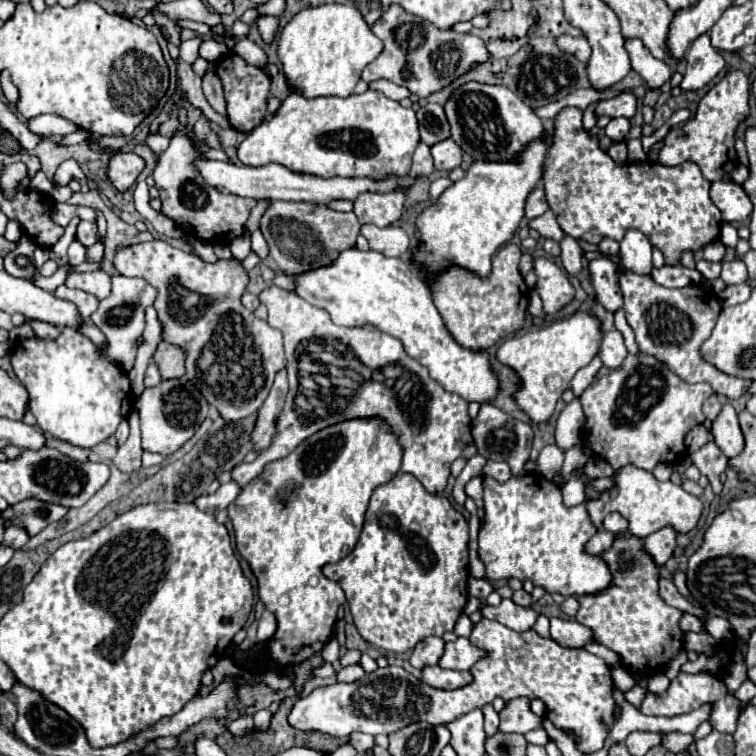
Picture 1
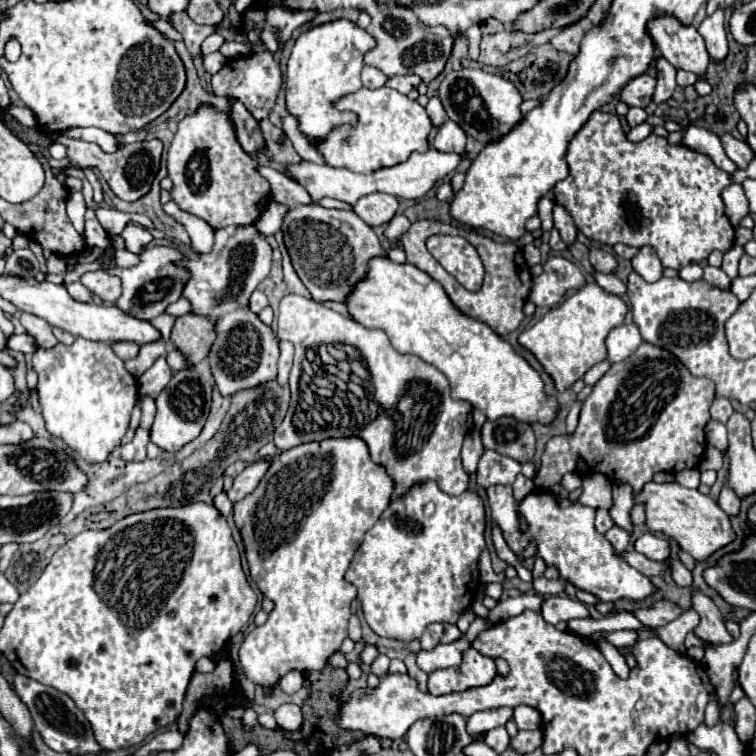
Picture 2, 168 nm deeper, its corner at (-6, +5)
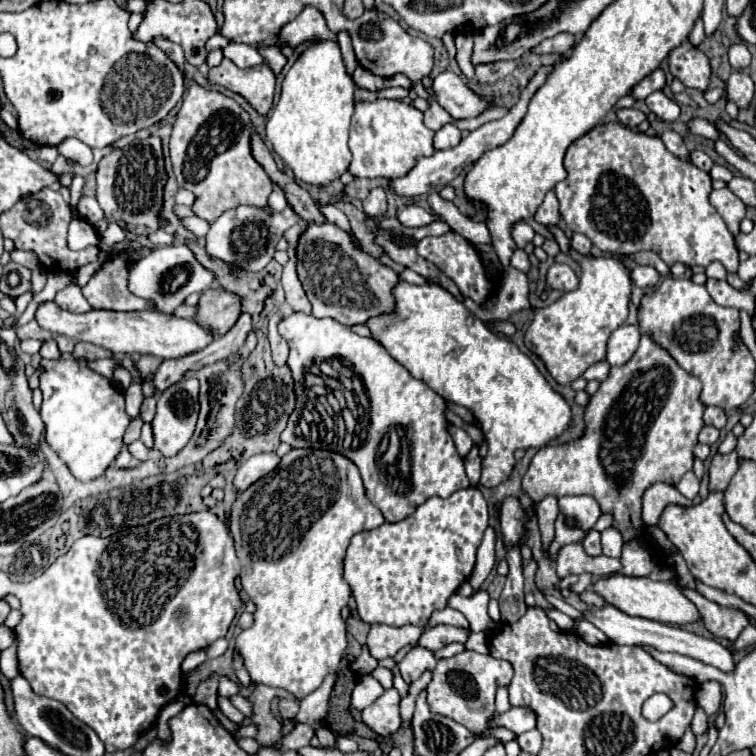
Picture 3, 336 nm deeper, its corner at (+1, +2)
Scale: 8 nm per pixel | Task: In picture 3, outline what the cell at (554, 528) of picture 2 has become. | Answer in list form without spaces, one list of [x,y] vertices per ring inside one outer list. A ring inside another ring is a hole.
[[[608,576],[594,582],[594,590],[604,596],[604,600],[630,616],[640,616],[664,624],[684,626],[700,620],[698,608],[684,596],[684,592],[674,582],[656,582],[652,578],[628,578],[628,576]]]

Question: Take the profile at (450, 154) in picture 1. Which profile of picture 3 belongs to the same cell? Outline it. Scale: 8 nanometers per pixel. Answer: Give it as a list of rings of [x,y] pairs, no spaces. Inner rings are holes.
[[[446,124],[442,126],[436,136],[434,136],[434,148],[442,150],[442,148],[452,148],[460,142],[460,130],[454,124]]]

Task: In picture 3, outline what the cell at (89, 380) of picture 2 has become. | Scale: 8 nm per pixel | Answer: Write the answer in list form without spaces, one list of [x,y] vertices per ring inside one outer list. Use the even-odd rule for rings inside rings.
[[[78,342],[72,354],[62,354],[60,360],[42,360],[44,372],[40,376],[40,390],[44,394],[40,414],[46,424],[46,442],[66,462],[70,472],[84,482],[102,476],[106,468],[114,462],[114,458],[120,454],[124,446],[122,438],[130,424],[130,418],[124,410],[124,394],[108,378],[100,376],[98,372],[86,366],[90,360],[98,360],[98,358],[112,358],[112,352],[88,342]]]

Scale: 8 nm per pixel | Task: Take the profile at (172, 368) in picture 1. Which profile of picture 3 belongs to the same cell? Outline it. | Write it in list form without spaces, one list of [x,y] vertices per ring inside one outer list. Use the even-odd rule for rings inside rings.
[[[208,288],[200,296],[196,322],[202,326],[212,326],[216,336],[226,334],[242,314],[242,298],[222,288]]]

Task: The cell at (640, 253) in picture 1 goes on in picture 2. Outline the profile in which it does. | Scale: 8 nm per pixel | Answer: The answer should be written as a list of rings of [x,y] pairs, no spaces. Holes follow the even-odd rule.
[[[645,245],[639,249],[639,253],[631,259],[633,269],[649,283],[657,281],[663,275],[663,265],[655,253],[655,249],[651,245]]]

